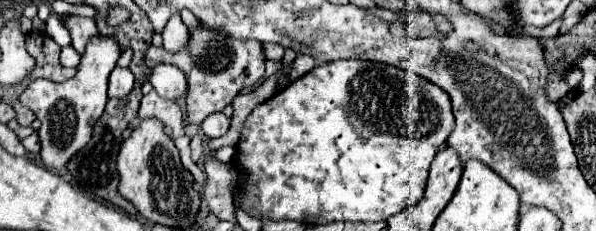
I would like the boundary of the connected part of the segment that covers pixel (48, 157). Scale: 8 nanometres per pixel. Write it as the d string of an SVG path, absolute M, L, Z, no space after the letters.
M97 37L85 49L81 57L79 71L73 79L63 83L53 83L49 79L35 79L19 95L21 103L27 105L37 119L41 121L39 139L41 139L41 159L47 169L63 169L91 141L91 131L99 117L103 115L107 103L107 79L115 69L121 51L113 37Z

